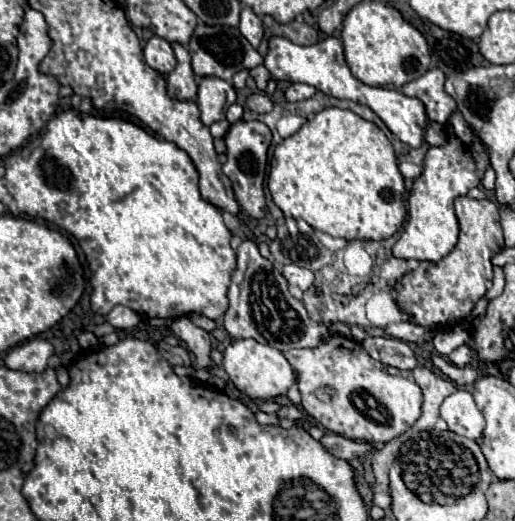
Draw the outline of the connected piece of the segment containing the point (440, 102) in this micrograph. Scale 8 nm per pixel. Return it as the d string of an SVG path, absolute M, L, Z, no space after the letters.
M440 68L428 70L418 80L406 84L400 88L402 94L414 96L424 102L426 114L432 122L438 122L442 126L448 124L452 112L456 110L456 102L450 94L444 92L444 72Z

